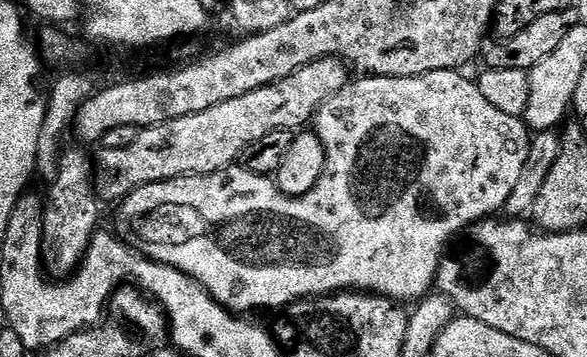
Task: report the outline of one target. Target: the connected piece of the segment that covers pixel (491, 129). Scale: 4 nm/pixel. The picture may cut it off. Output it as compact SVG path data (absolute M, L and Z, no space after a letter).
M461 70L433 71L427 75L414 75L410 79L391 79L388 75L372 75L358 77L358 80L347 82L340 93L328 97L315 111L312 120L313 130L322 138L326 146L326 164L320 181L303 195L285 195L278 188L273 178L257 175L247 171L241 165L225 167L223 171L213 171L207 175L185 175L179 179L160 181L152 185L137 187L132 194L117 204L118 227L116 231L131 247L141 251L147 259L155 259L157 263L167 263L190 275L223 307L235 313L250 313L257 307L282 307L297 303L300 299L332 295L343 289L357 289L376 295L384 295L387 299L407 301L421 300L431 294L438 277L438 266L447 254L446 246L453 235L461 236L473 223L482 219L497 216L505 208L508 197L512 197L512 188L520 177L520 169L524 169L524 161L528 161L528 149L532 132L526 125L525 118L509 115L480 93L477 82L473 78L465 79Z

